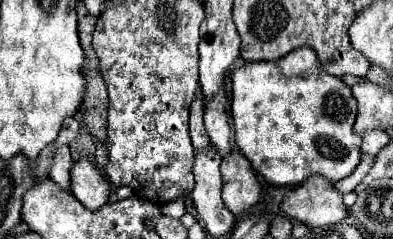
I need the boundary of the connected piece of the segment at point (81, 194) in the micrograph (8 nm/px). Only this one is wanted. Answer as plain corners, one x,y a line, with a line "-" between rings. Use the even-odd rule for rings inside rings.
78,160
72,168
72,194
88,208
96,210
108,202
110,196
110,182
88,160

